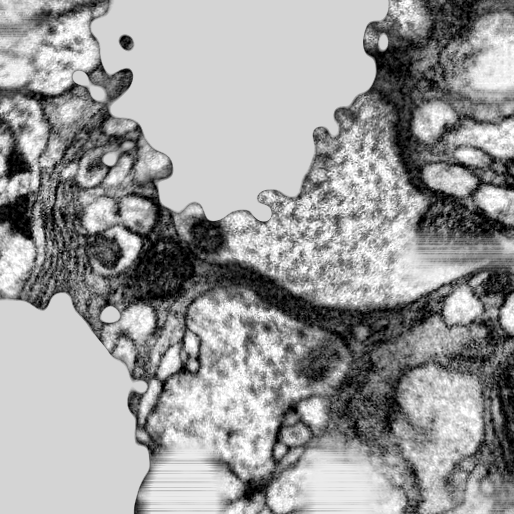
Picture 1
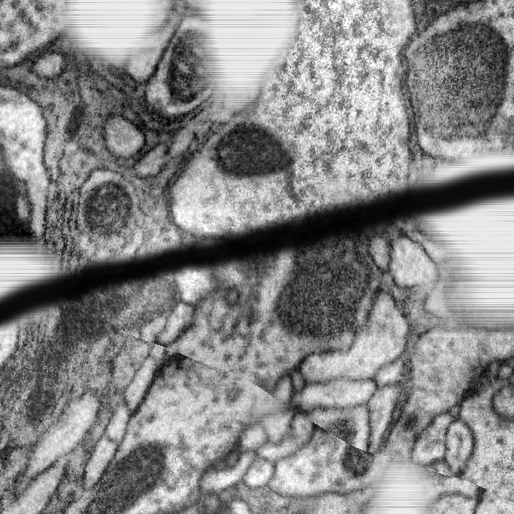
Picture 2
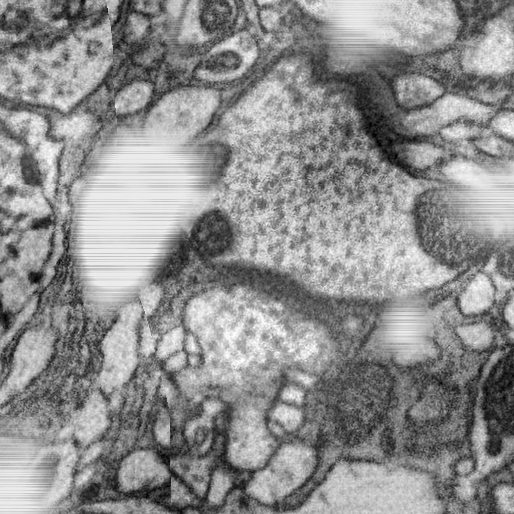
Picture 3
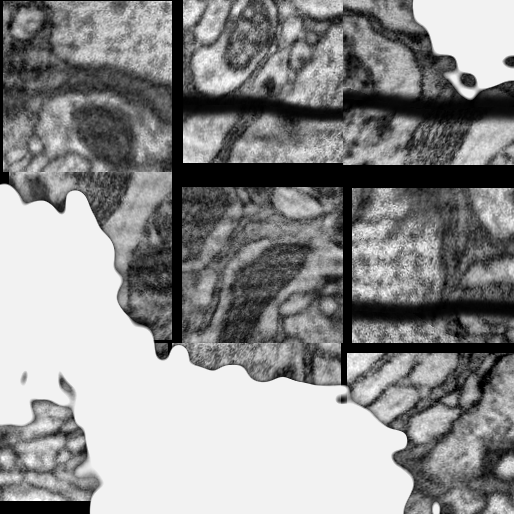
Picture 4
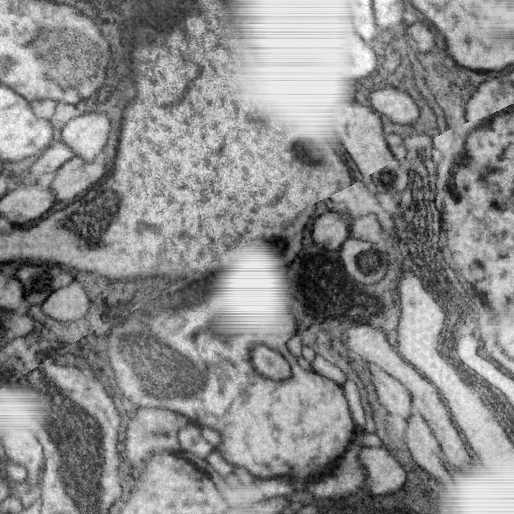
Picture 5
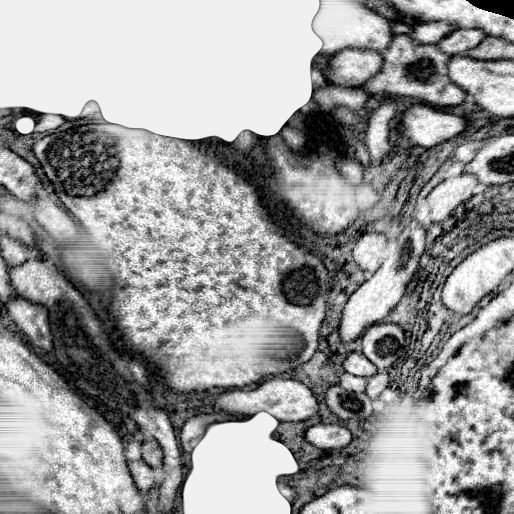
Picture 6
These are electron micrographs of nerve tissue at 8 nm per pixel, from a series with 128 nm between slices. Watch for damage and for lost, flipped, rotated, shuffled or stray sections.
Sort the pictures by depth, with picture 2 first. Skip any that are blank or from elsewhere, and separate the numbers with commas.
2, 4, 5, 1, 3, 6

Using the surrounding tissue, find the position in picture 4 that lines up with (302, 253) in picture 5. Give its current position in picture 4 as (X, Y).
(35, 46)

